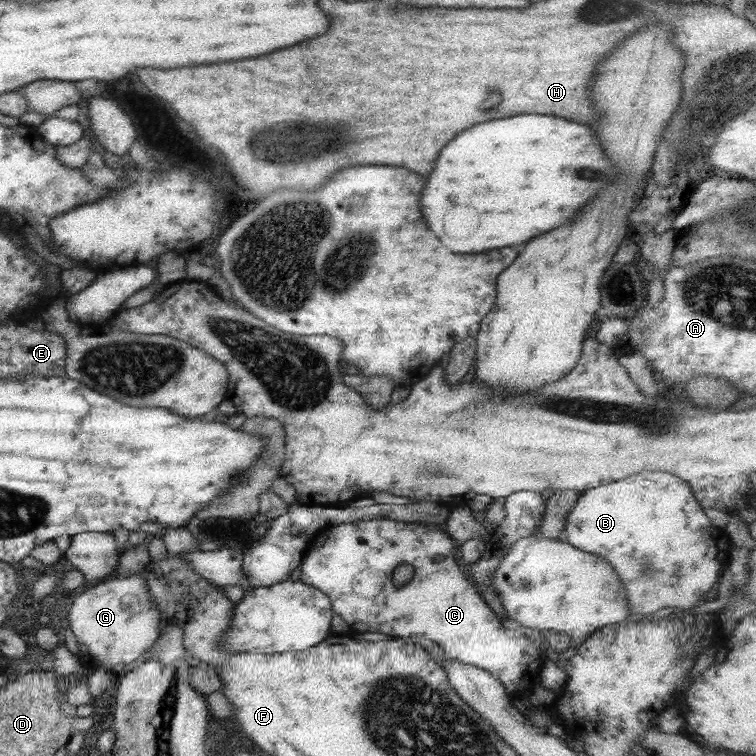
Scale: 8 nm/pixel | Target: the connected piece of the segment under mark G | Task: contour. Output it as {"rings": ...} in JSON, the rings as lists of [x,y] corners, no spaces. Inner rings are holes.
{"rings":[[[139,574],[128,577],[106,578],[94,587],[80,589],[73,597],[67,612],[69,628],[75,636],[79,649],[77,656],[89,669],[116,670],[122,672],[132,667],[135,661],[146,652],[159,636],[159,611],[152,603],[146,580]]]}

